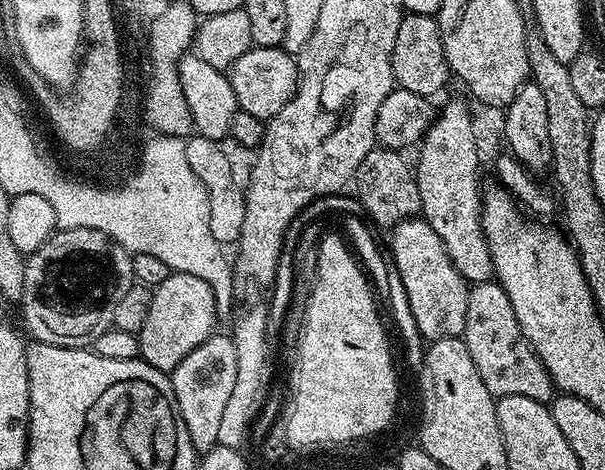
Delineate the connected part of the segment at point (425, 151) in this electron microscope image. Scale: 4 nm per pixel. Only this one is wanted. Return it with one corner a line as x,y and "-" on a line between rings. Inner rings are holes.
448,102
439,107
432,127
419,143
420,159
414,162
414,173
420,197
420,214
438,232
454,268
469,284
490,282
494,264
480,223
480,150
476,147
476,126
464,102

